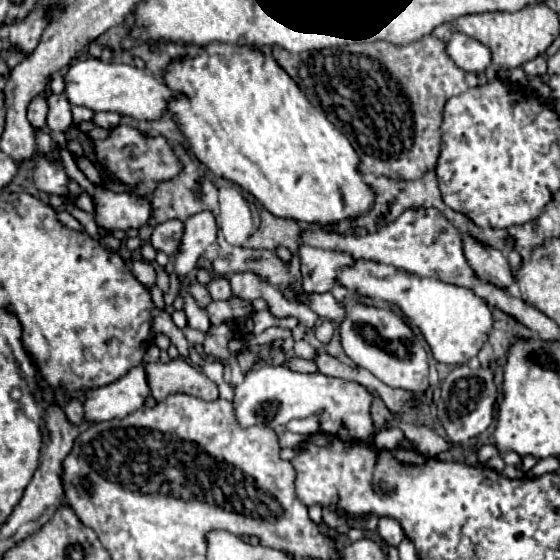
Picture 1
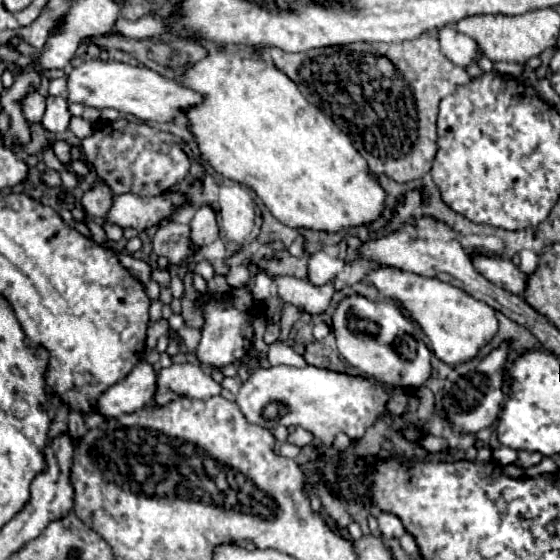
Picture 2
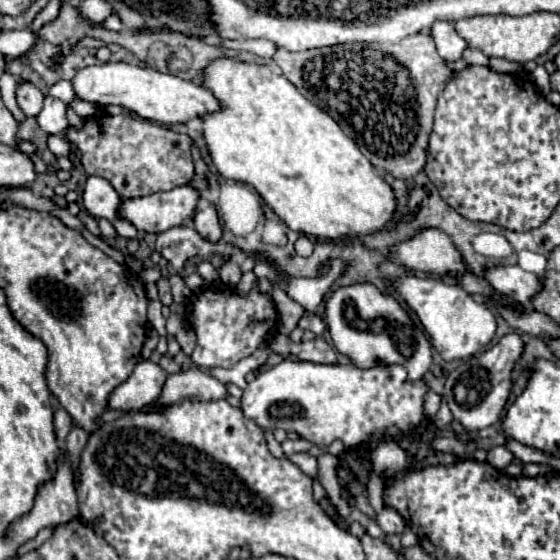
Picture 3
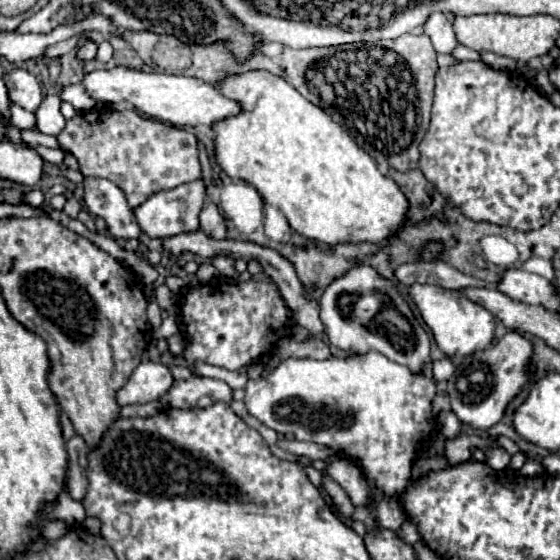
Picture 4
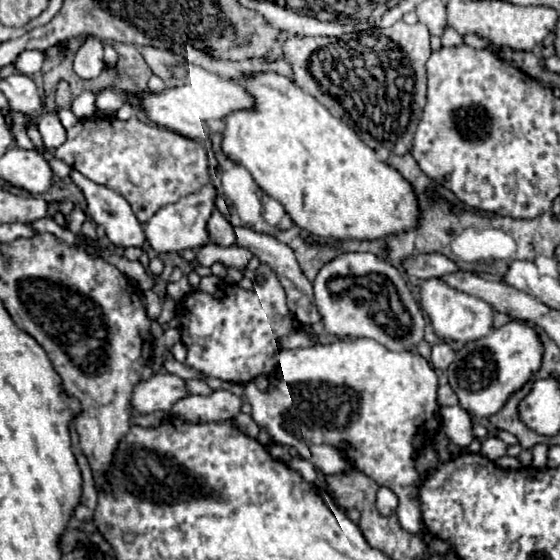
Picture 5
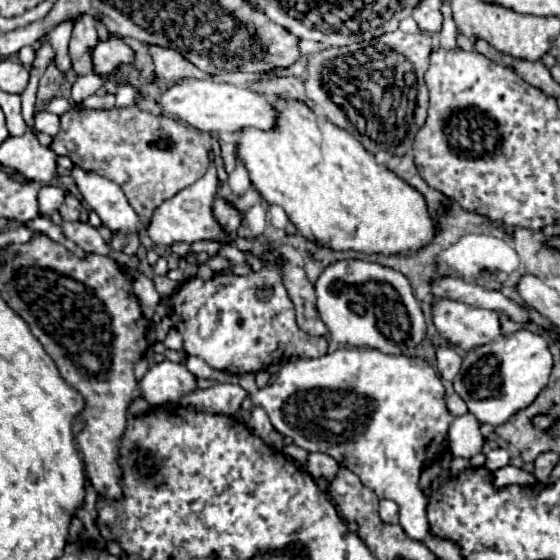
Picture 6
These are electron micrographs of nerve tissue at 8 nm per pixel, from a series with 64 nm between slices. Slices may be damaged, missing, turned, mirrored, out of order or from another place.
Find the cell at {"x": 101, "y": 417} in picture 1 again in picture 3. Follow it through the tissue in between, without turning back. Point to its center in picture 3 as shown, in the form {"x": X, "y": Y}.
{"x": 145, "y": 386}

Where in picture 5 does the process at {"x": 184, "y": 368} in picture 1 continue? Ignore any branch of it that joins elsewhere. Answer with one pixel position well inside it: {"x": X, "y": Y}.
{"x": 221, "y": 405}

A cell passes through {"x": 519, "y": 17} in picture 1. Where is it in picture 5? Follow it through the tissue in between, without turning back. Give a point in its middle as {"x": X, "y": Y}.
{"x": 521, "y": 29}

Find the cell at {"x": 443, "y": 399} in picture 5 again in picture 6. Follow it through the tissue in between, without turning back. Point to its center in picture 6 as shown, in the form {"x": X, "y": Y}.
{"x": 457, "y": 408}

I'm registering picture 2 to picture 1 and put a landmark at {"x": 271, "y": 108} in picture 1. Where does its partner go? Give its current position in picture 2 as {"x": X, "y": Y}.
{"x": 271, "y": 108}

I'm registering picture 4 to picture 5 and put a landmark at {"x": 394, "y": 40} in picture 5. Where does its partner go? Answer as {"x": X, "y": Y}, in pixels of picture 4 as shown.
{"x": 397, "y": 50}

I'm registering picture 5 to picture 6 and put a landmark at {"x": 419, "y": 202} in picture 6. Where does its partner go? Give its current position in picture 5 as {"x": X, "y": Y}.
{"x": 416, "y": 192}

